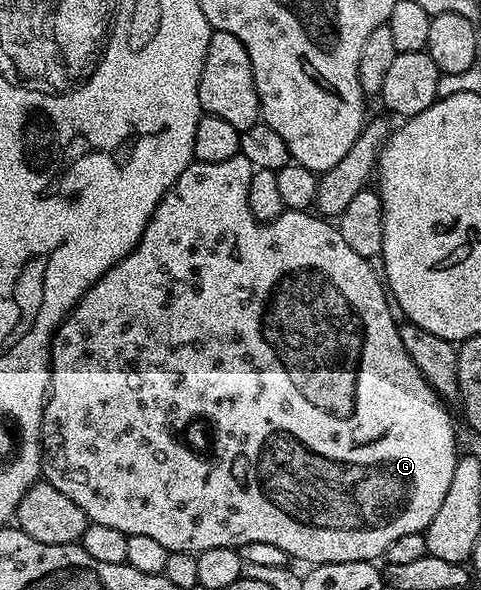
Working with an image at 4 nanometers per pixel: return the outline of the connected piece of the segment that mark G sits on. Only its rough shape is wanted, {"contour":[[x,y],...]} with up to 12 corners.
{"contour":[[192,161],[51,340],[41,474],[382,559],[455,426],[382,277]]}

